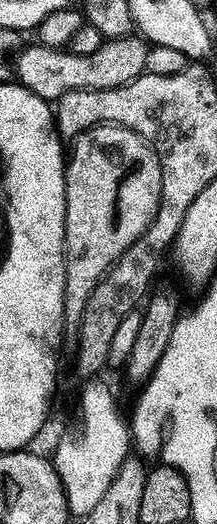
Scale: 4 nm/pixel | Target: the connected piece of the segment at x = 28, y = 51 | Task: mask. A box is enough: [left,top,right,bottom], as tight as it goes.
[16,39,151,102]

